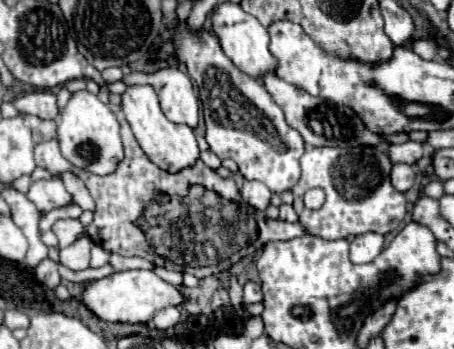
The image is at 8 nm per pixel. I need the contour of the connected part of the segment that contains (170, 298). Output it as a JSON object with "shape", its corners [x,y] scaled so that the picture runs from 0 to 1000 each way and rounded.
{"shape":[[[269,777],[251,782],[242,794],[229,794],[220,805],[194,811],[181,840],[185,874],[211,897],[225,920],[251,920],[251,926],[322,926],[339,908],[344,891],[361,880],[388,880],[410,862],[396,822],[383,822],[352,799],[339,777]]]}

